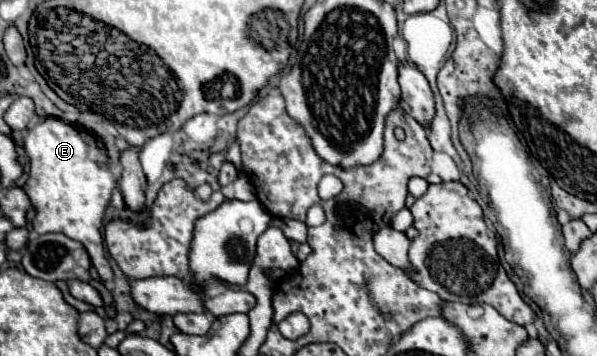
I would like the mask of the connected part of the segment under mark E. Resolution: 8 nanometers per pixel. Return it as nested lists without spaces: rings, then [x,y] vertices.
[[[46,117],[36,123],[24,137],[24,149],[30,157],[30,177],[24,185],[36,217],[32,221],[36,233],[64,233],[80,241],[90,253],[102,283],[112,283],[114,273],[104,255],[102,227],[104,213],[116,187],[116,177],[110,171],[110,159],[98,147],[96,137],[84,127],[74,127],[58,117]]]

